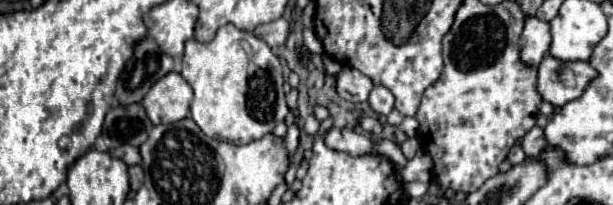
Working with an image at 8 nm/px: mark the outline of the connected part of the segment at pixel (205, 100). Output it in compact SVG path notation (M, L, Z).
M231 24L223 26L207 44L197 40L185 42L181 76L195 92L191 118L207 136L217 140L249 144L273 132L289 112L279 58L263 40L257 40L251 32L237 30Z

